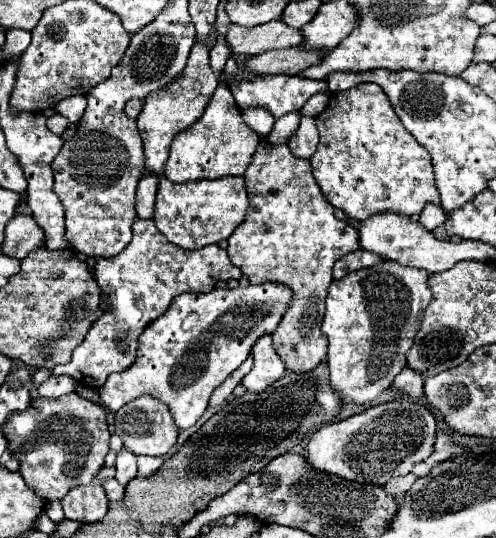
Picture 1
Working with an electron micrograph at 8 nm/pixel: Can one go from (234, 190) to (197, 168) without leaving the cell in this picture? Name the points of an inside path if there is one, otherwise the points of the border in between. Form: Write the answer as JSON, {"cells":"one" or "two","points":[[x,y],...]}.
{"cells":"two","points":[[163,175],[166,178],[168,178],[170,182],[173,183],[184,183],[200,181],[203,179],[218,179],[232,176],[243,176]]}

